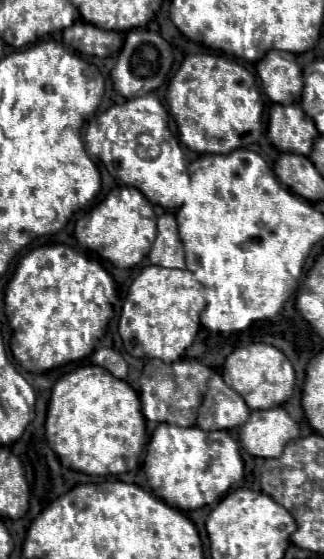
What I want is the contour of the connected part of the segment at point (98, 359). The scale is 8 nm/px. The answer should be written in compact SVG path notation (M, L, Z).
M97 349L91 355L91 361L95 365L107 369L109 373L113 373L117 379L125 379L127 377L127 363L115 349Z

